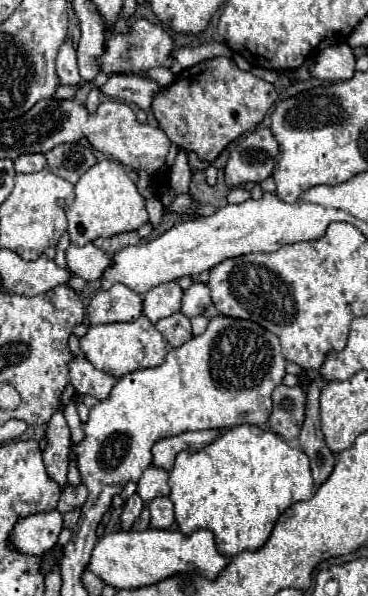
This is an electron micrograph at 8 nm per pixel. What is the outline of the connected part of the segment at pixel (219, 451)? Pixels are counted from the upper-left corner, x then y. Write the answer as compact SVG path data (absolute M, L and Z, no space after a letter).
M255 424L229 428L217 440L197 452L179 452L175 458L175 466L169 472L169 486L169 498L175 504L175 518L181 532L191 534L193 530L209 528L215 534L217 550L227 558L233 558L243 550L261 548L267 542L277 518L291 504L309 500L313 496L313 478L305 452L291 448L281 436Z

